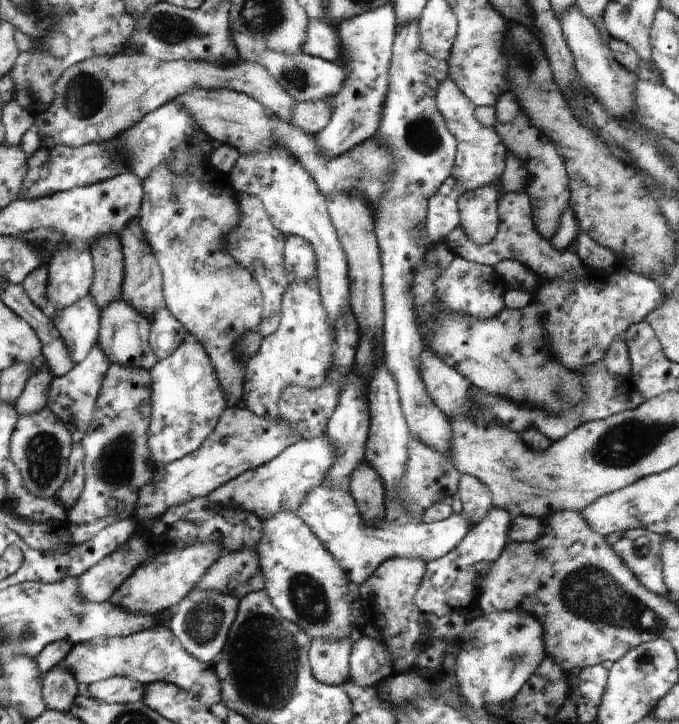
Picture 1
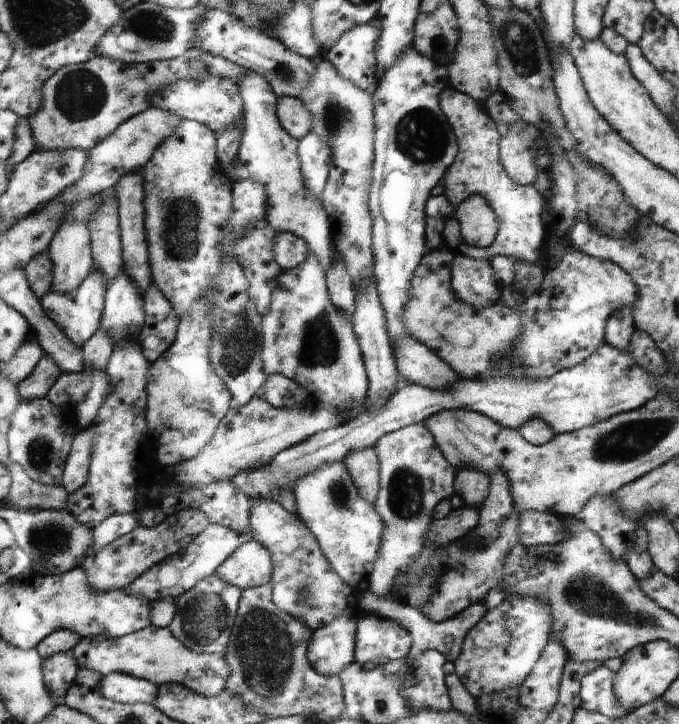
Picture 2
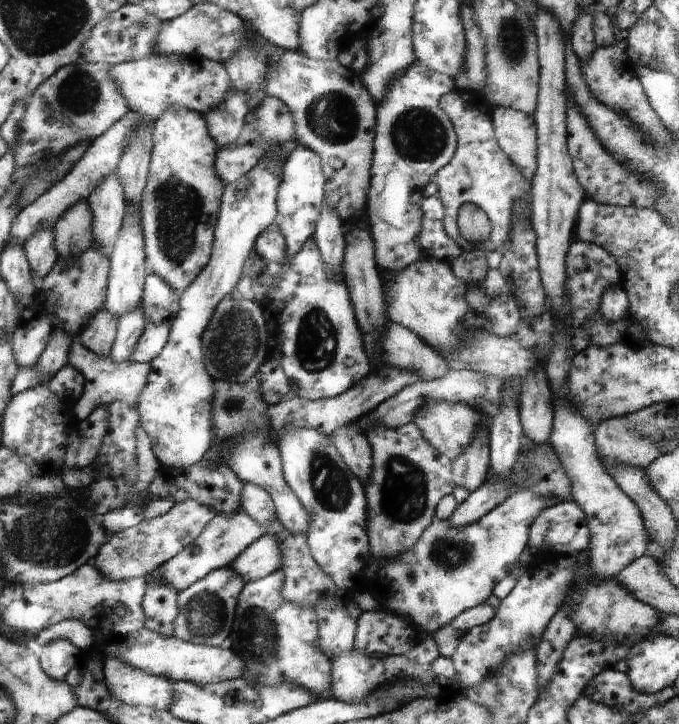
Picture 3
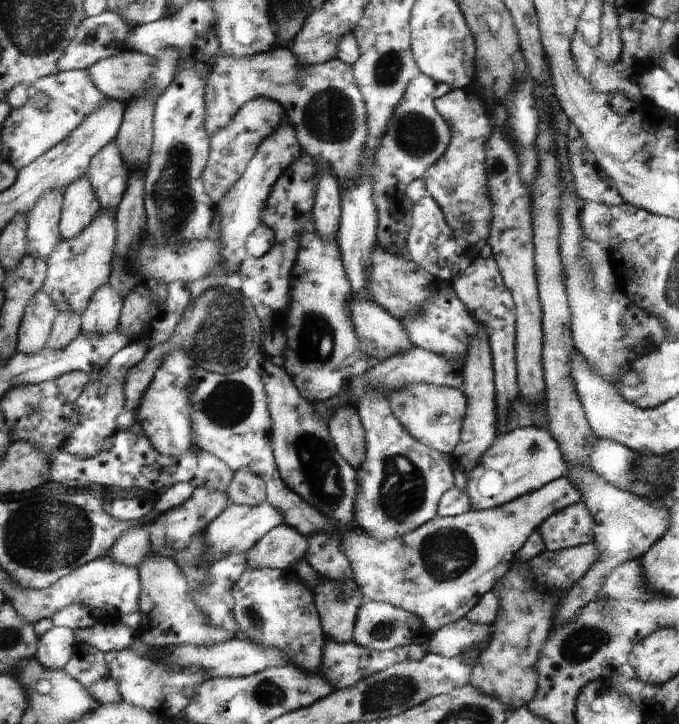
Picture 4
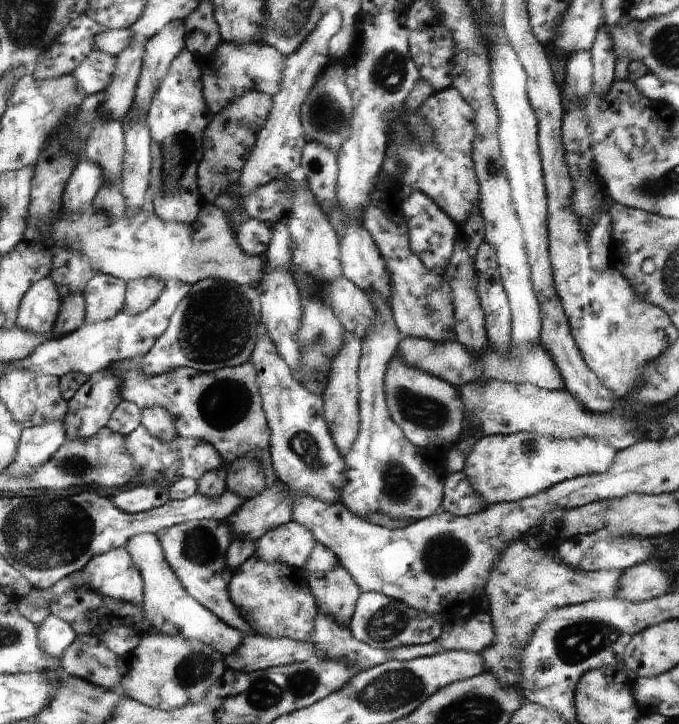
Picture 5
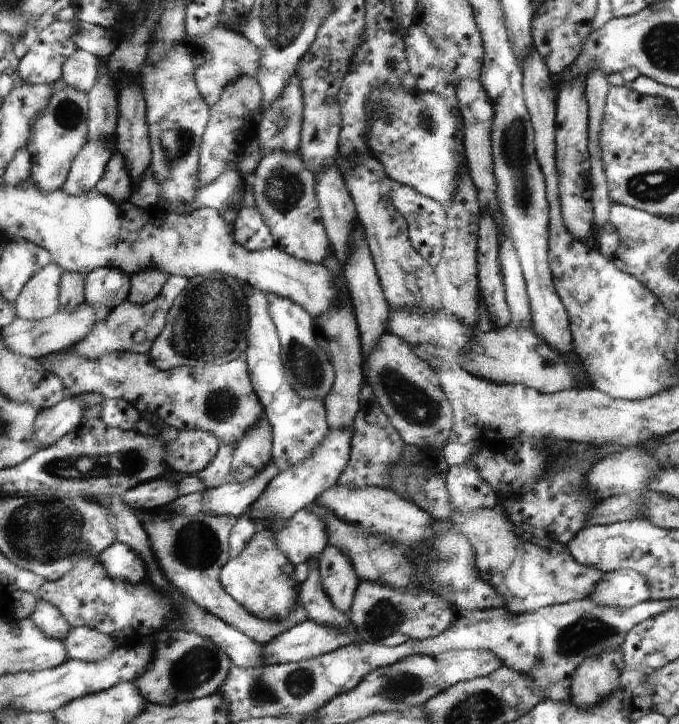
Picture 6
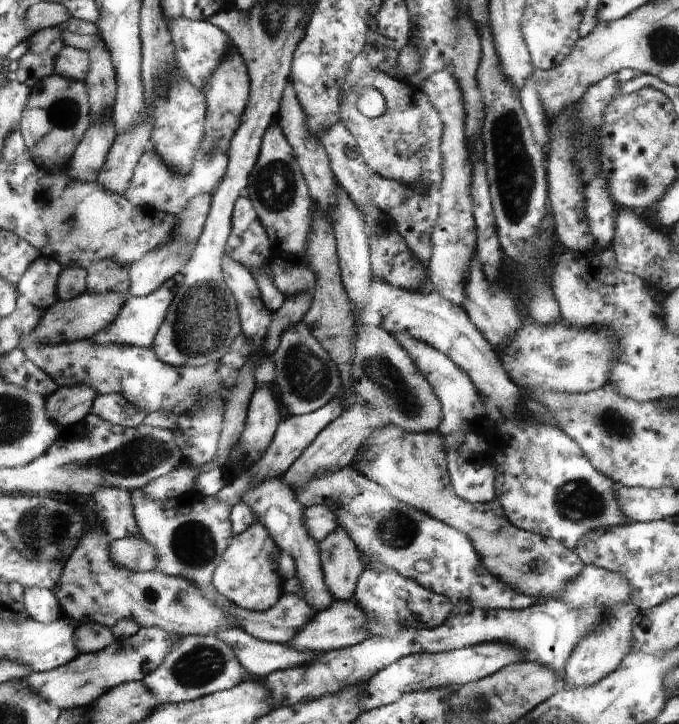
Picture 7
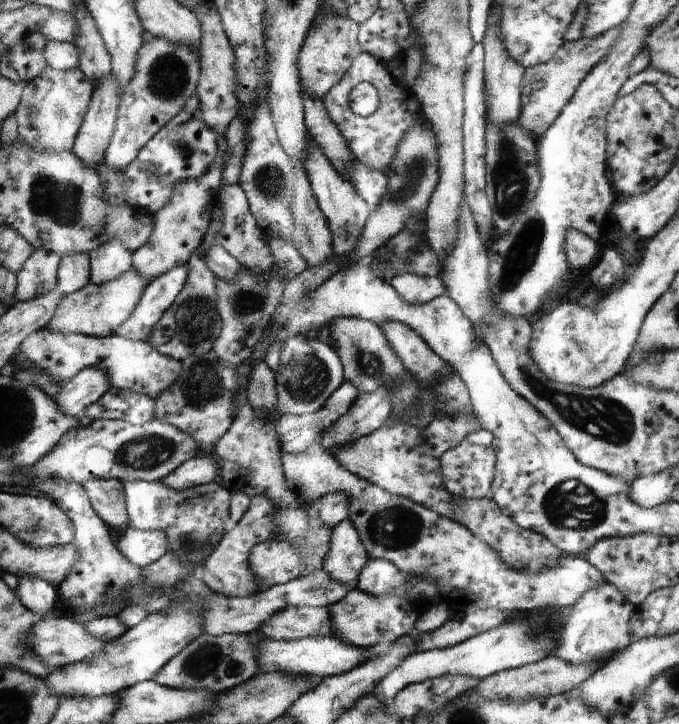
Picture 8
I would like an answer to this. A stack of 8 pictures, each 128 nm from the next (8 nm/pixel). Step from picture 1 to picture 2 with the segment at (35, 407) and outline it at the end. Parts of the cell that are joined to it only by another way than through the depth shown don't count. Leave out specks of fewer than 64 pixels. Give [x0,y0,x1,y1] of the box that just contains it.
[18,355,61,402]

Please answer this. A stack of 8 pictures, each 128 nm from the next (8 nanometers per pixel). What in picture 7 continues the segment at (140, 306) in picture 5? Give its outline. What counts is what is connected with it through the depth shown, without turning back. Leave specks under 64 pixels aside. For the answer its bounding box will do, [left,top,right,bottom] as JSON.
[129,196,208,297]

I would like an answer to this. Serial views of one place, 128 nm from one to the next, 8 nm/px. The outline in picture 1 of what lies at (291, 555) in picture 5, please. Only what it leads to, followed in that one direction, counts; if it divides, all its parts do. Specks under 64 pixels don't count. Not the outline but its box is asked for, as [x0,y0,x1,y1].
[194,547,265,600]

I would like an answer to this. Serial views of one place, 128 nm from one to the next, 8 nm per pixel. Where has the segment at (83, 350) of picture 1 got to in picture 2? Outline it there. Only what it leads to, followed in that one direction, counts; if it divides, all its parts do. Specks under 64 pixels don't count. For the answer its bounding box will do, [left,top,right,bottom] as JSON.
[39,269,107,349]

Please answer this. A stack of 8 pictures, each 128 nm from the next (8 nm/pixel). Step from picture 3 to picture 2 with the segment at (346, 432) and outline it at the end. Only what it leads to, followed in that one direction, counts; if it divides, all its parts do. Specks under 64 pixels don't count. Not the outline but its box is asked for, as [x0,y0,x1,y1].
[343,448,380,505]

